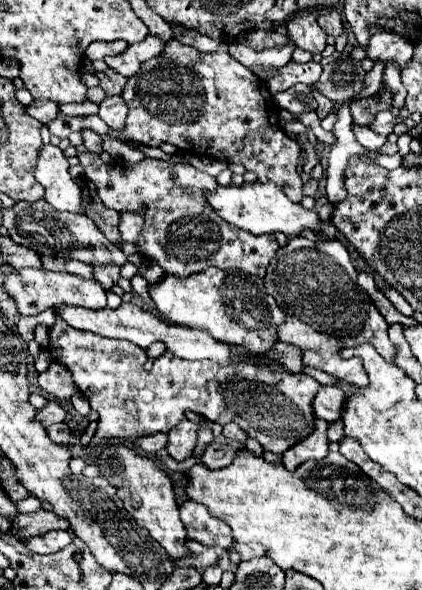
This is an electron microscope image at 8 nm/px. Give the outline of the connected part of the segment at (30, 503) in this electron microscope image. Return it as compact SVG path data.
M28 497L22 501L16 501L16 507L20 509L20 513L32 513L32 511L38 511L42 507L42 503L36 497Z

